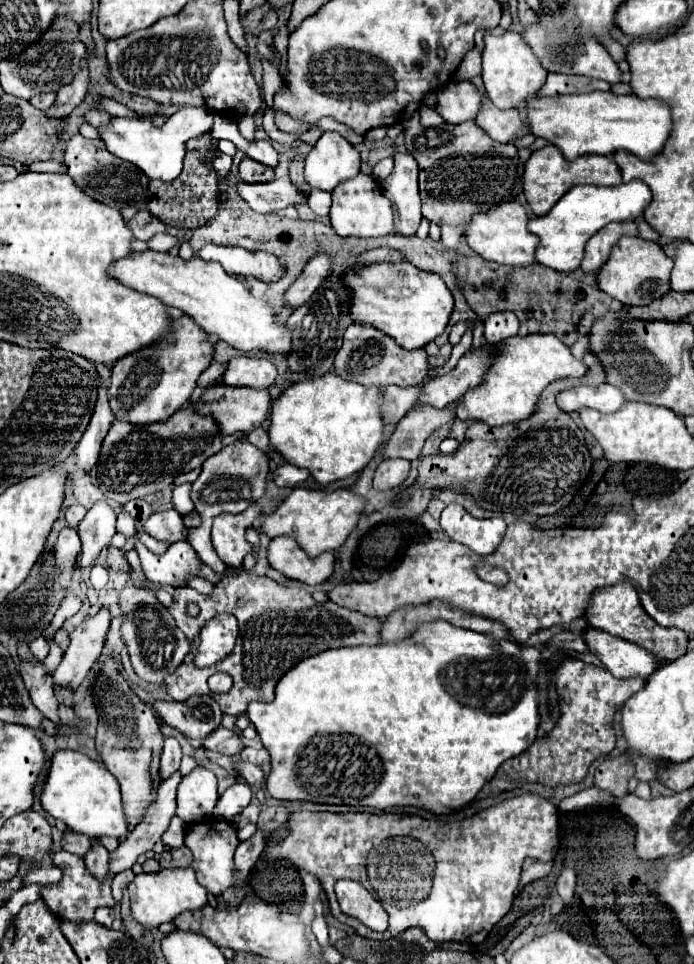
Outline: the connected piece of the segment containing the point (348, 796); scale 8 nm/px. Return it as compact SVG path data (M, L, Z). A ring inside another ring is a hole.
M436 622L436 626L424 626L424 630L416 630L408 642L400 642L400 646L352 646L352 648L336 648L326 650L324 654L316 654L316 658L308 658L308 662L300 662L296 670L290 670L276 686L276 698L270 704L250 704L246 716L256 726L264 748L272 758L272 772L266 778L268 792L278 800L308 800L308 802L324 802L324 804L350 804L350 806L372 806L372 808L392 808L392 806L422 806L434 814L454 814L466 808L476 794L492 780L496 770L510 758L522 754L536 738L536 730L540 724L538 710L538 676L540 676L540 650L532 646L520 646L508 638L492 638L488 634L480 634L474 630L456 628L448 622Z

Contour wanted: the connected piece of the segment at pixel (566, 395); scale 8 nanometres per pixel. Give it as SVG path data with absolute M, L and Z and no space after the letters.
M606 382L606 384L600 384L598 388L580 386L580 388L560 392L556 402L564 412L572 412L580 408L594 408L594 410L610 414L610 412L620 410L628 400L618 386Z

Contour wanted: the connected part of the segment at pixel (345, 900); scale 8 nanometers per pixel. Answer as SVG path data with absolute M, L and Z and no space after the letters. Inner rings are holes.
M338 880L334 890L344 914L358 918L364 926L378 932L384 932L388 928L386 910L378 900L374 900L368 894L368 890L362 884L356 884L354 880Z

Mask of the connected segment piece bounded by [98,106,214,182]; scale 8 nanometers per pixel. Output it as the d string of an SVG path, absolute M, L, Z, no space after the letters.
M182 106L176 114L172 114L164 126L154 126L150 120L136 120L136 118L114 118L110 124L100 126L100 138L104 140L106 148L122 158L138 166L148 178L172 182L182 172L184 148L186 140L200 136L202 132L210 132L214 124L214 112L208 108L198 106Z

